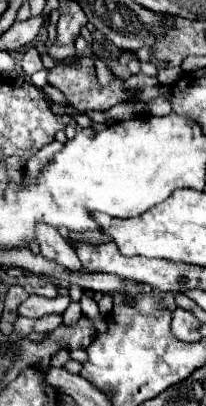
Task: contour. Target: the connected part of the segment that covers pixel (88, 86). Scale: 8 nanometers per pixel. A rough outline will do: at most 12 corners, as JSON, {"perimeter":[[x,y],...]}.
{"perimeter":[[94,61],[56,63],[48,83],[78,111],[126,101],[120,81],[102,87]]}

